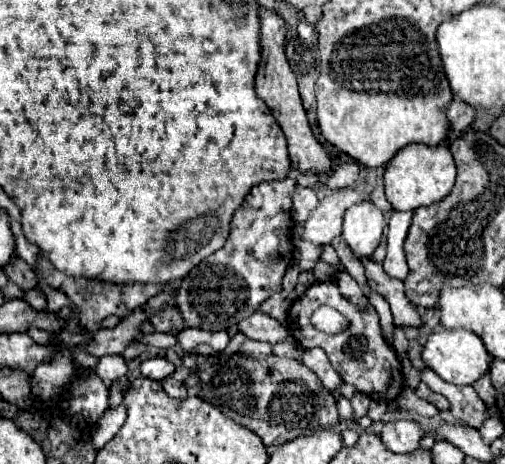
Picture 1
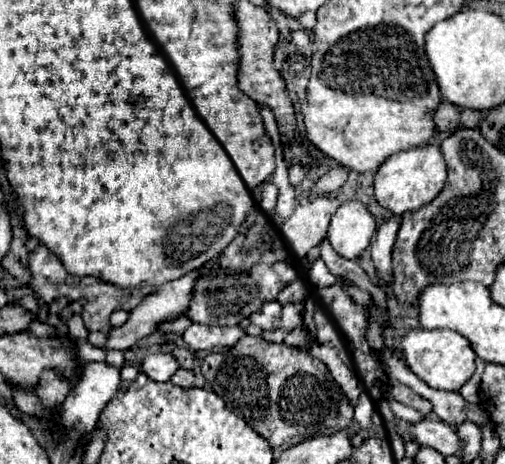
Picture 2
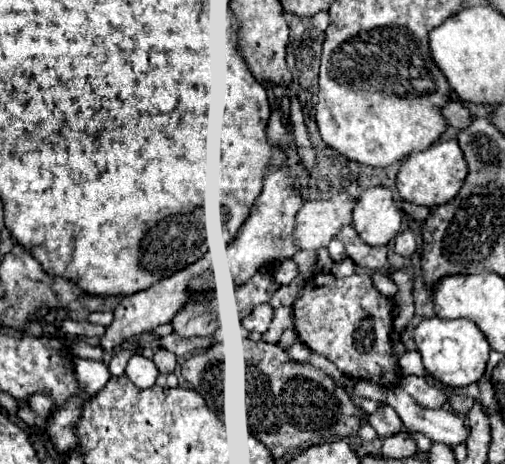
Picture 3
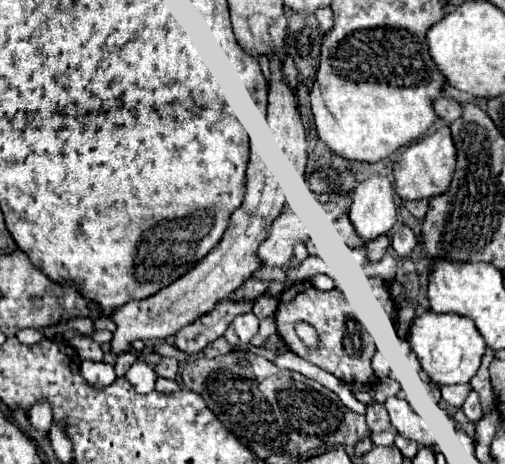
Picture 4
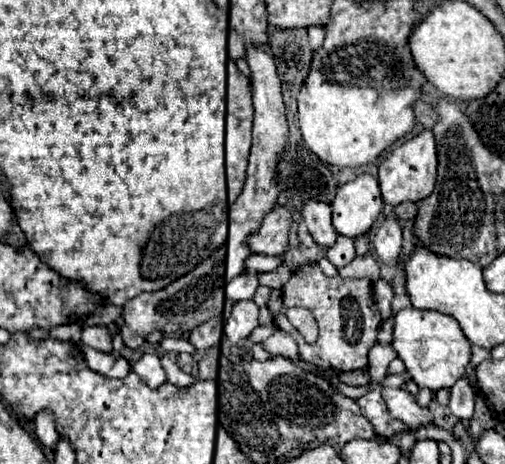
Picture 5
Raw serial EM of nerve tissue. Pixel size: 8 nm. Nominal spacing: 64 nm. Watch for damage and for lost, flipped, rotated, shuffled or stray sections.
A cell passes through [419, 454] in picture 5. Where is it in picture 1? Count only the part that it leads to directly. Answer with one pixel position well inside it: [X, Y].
[445, 455]

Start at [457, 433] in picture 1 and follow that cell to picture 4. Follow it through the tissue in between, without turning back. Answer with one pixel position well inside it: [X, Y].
[408, 424]

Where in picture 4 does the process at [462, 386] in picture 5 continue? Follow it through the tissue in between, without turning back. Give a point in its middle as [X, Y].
[473, 409]

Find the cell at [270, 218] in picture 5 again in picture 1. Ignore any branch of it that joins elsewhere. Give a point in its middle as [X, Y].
[325, 224]

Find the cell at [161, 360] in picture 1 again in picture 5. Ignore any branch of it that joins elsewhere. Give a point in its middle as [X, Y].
[149, 368]

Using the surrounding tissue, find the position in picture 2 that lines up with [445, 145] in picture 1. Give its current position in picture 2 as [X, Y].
[438, 148]

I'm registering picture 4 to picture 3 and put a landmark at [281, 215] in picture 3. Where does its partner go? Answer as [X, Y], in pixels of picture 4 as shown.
[263, 225]

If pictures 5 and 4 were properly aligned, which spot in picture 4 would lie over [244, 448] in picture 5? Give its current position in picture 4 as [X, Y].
[255, 455]

